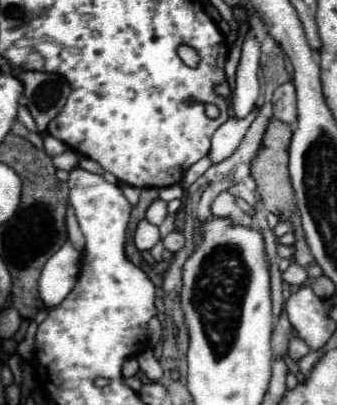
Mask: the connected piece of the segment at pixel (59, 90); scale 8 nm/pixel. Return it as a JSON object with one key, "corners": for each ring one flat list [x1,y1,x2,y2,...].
{"corners":[[27,71,19,73,17,79,23,83,23,103,33,115,39,133,43,133,51,119,63,109,71,89,61,75]]}

